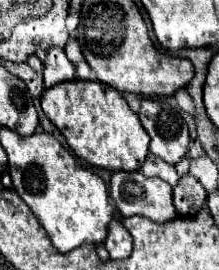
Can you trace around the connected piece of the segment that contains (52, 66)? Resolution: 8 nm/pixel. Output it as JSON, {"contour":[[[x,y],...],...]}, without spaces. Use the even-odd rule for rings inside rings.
{"contour":[[[50,48],[48,56],[44,60],[44,86],[50,88],[54,84],[74,80],[74,76],[76,76],[76,68],[68,60],[64,50],[62,48]]]}

